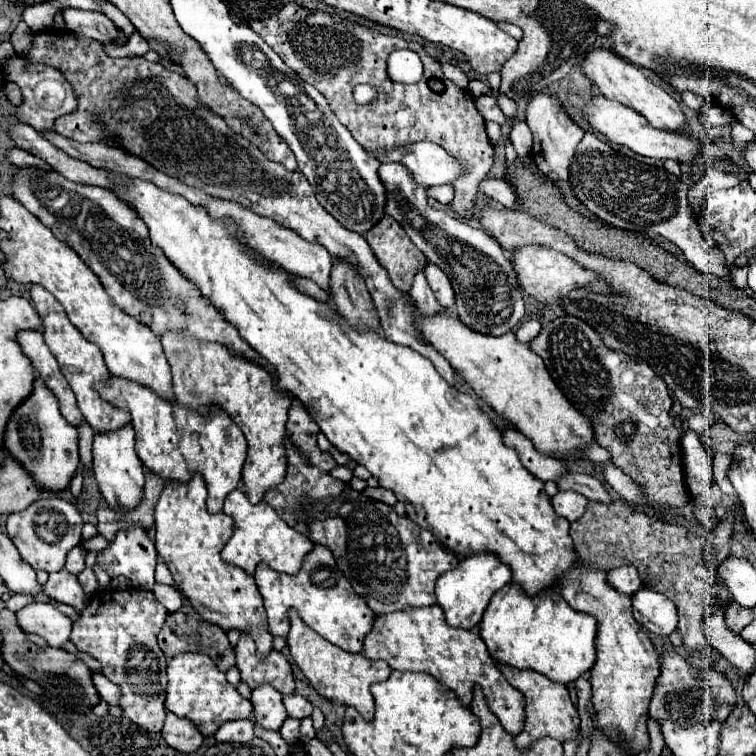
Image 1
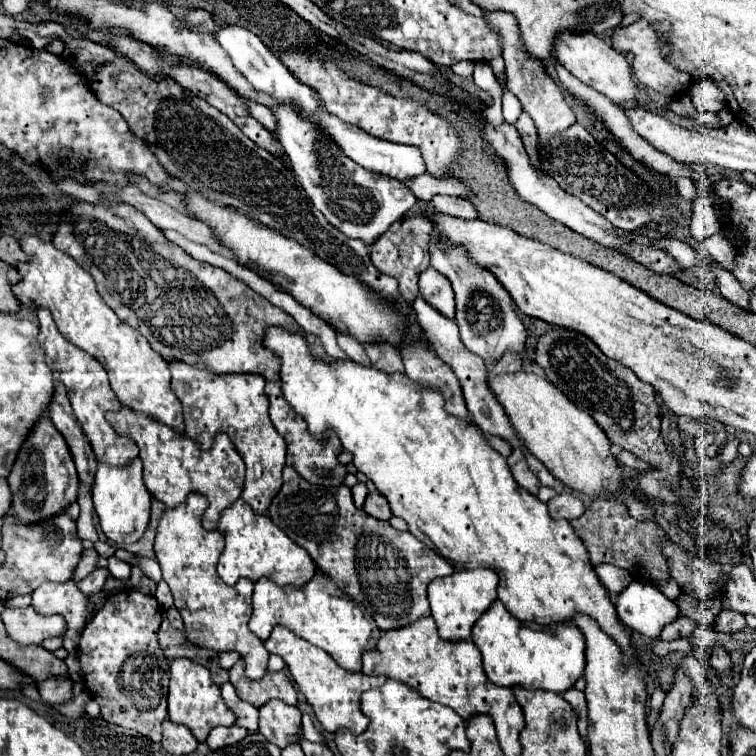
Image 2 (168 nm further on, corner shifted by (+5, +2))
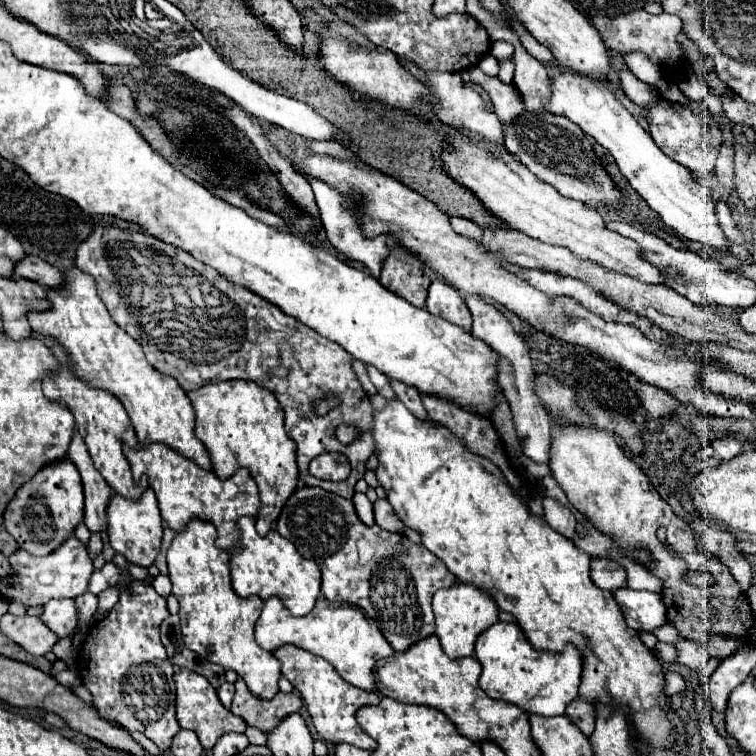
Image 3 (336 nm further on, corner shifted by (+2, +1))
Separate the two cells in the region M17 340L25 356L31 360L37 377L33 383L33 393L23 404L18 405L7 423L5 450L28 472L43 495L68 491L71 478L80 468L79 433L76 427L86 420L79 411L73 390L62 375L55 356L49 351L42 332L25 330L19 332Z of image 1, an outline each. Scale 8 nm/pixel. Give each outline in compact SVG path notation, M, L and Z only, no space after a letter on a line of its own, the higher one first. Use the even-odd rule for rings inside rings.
M25 330L19 332L17 340L25 356L31 360L37 377L57 398L61 416L70 425L81 426L86 420L79 411L73 390L62 375L55 356L49 351L42 332Z
M36 377L33 393L18 405L6 426L5 450L25 472L32 477L34 484L43 495L68 491L69 482L80 468L78 450L79 433L61 416L59 404L54 394Z

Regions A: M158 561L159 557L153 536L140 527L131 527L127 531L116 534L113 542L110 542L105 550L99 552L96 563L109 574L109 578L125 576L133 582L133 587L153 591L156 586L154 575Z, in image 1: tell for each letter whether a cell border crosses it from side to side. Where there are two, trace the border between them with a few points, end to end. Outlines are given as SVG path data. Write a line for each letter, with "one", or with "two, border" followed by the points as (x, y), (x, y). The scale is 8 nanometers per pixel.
A: one

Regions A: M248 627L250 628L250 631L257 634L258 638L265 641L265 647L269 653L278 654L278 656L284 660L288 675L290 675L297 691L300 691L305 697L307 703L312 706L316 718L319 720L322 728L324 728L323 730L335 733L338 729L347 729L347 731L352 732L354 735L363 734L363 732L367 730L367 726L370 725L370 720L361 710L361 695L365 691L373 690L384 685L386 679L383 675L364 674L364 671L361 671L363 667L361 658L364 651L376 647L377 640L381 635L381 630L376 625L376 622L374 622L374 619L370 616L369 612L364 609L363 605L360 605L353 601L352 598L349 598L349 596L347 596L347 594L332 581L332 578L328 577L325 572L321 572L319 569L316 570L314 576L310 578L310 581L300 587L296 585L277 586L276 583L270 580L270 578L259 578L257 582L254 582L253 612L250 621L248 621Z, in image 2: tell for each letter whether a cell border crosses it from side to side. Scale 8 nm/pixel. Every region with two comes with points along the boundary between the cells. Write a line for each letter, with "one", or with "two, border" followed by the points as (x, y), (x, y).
A: two, border (266, 640), (277, 624), (285, 625), (293, 633), (323, 649), (346, 669), (360, 671)

